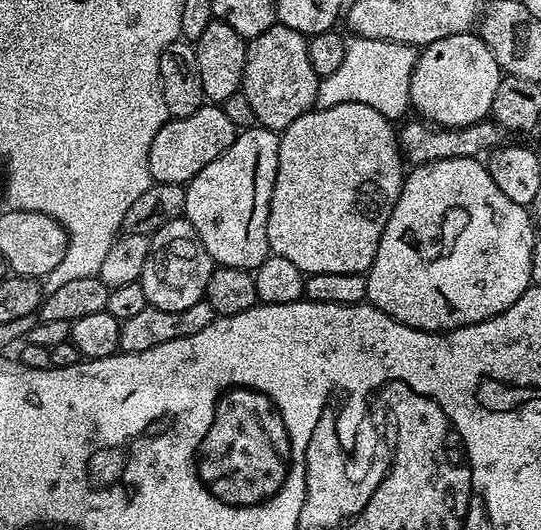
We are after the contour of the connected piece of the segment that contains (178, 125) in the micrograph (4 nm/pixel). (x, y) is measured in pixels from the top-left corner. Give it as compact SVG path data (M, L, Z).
M204 105L197 113L189 113L189 117L180 119L168 118L167 123L153 137L153 145L149 149L149 169L152 180L156 183L176 183L186 185L191 182L209 161L217 161L229 145L233 145L237 129L229 117L225 117L222 106Z

